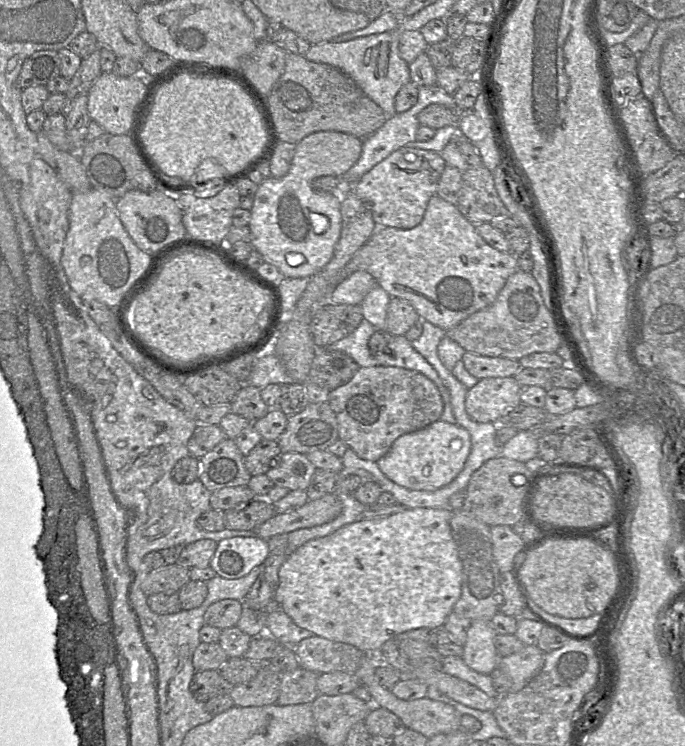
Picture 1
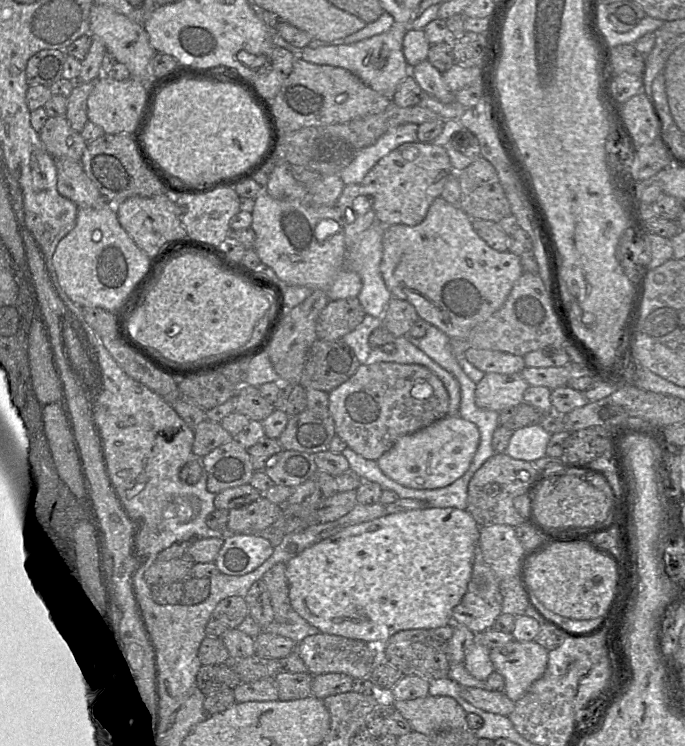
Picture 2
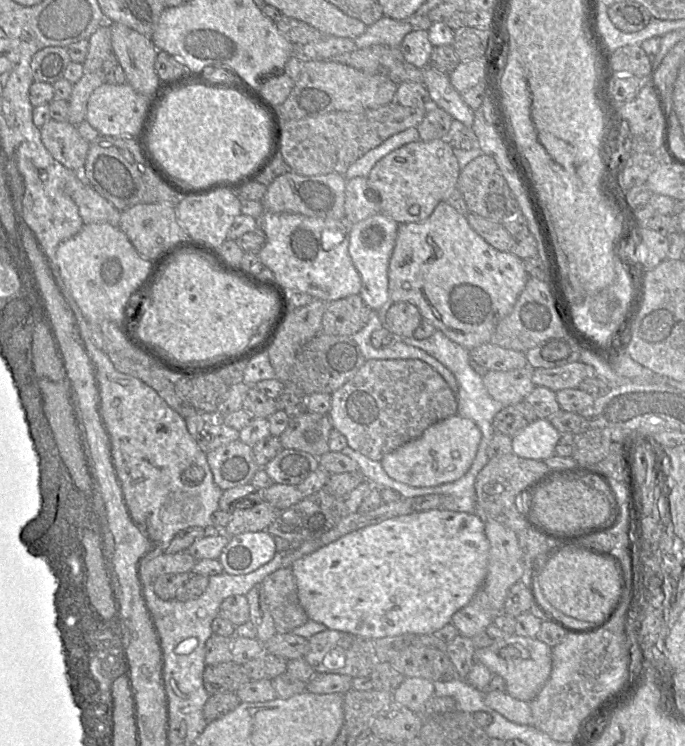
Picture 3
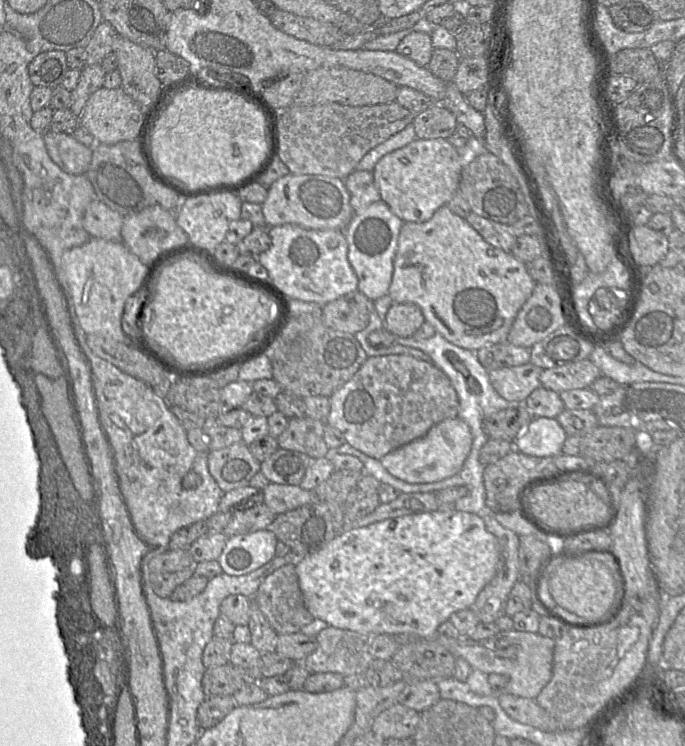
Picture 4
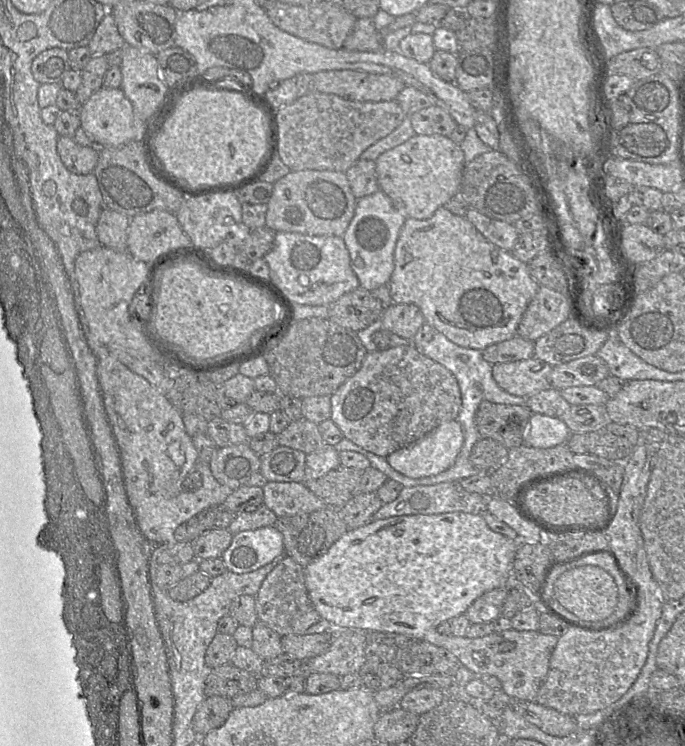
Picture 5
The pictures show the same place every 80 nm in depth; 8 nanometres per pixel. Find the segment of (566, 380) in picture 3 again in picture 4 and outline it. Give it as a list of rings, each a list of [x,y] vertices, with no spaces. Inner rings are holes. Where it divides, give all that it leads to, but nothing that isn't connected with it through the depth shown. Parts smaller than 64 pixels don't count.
[[[588,358],[567,365],[544,369],[539,377],[541,386],[557,393],[589,388],[602,375]]]

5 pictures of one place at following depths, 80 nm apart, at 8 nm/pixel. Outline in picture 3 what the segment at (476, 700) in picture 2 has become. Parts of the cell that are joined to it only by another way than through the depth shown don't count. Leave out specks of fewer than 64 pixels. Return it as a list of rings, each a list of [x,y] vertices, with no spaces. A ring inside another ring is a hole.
[[[486,691],[484,702],[508,720],[521,725],[532,724],[529,702],[513,698],[506,691]]]

